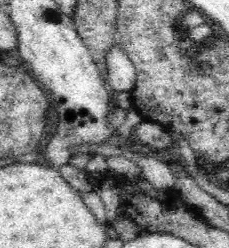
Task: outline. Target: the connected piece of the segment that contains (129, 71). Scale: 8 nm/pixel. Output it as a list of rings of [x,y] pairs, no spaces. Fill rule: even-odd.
[[[117,44],[105,54],[108,80],[107,85],[116,94],[131,92],[136,82],[136,67],[127,52]]]

